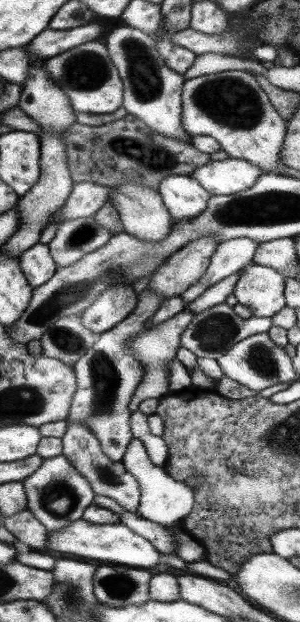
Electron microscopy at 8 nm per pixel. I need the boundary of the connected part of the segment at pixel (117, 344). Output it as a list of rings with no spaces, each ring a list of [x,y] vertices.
[[[149,287],[143,290],[137,297],[133,311],[121,323],[114,325],[112,330],[100,333],[96,345],[82,354],[72,367],[77,392],[71,400],[67,421],[85,424],[97,436],[101,450],[111,461],[122,461],[129,443],[135,438],[131,431],[132,414],[128,406],[145,376],[141,362],[129,348],[129,339],[145,330],[145,321],[152,317],[164,300]]]

